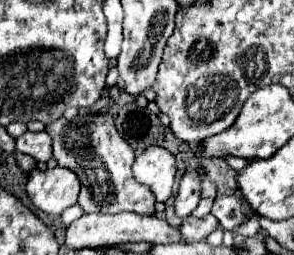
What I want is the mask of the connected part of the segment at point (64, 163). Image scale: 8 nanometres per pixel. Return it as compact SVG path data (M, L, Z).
M111 115L75 117L73 121L61 117L55 123L47 125L45 131L53 139L53 157L59 161L61 167L73 169L81 181L79 205L85 209L85 213L155 213L155 197L145 185L139 185L135 181L131 173L135 153L115 129Z

